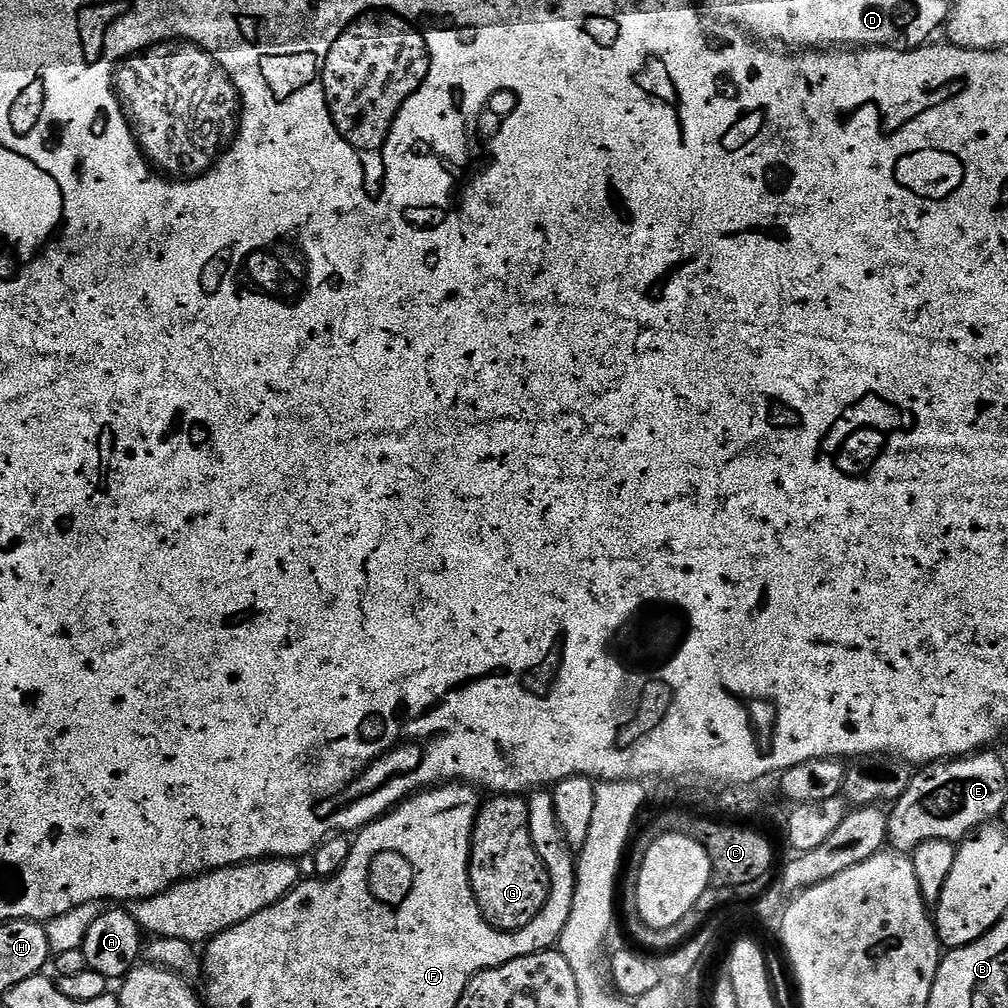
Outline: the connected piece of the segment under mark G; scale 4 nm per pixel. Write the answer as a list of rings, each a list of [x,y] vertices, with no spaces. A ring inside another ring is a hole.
[[[498,794],[489,797],[476,815],[468,857],[471,892],[479,912],[492,928],[500,932],[524,929],[549,900],[548,868],[533,845],[529,806],[520,797]]]

